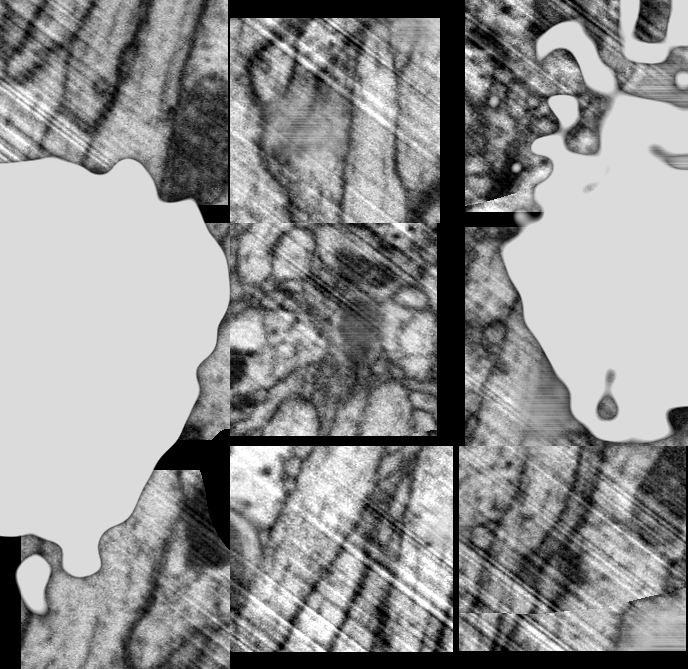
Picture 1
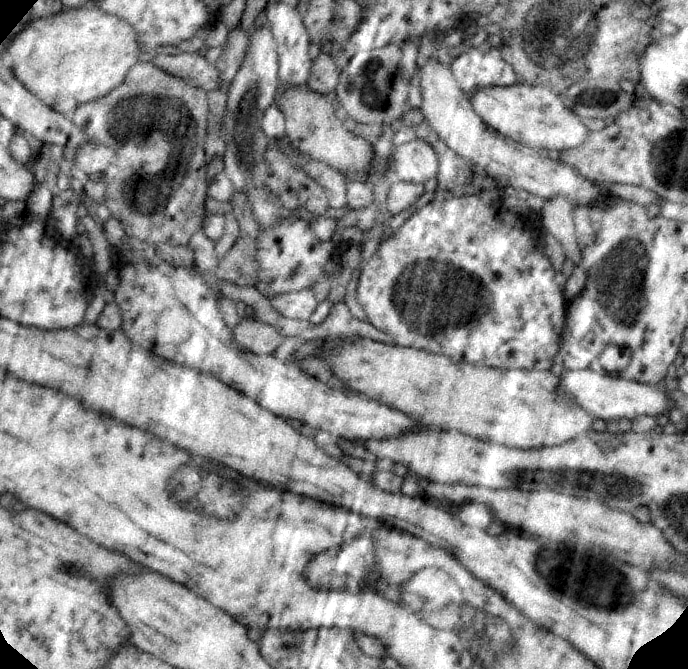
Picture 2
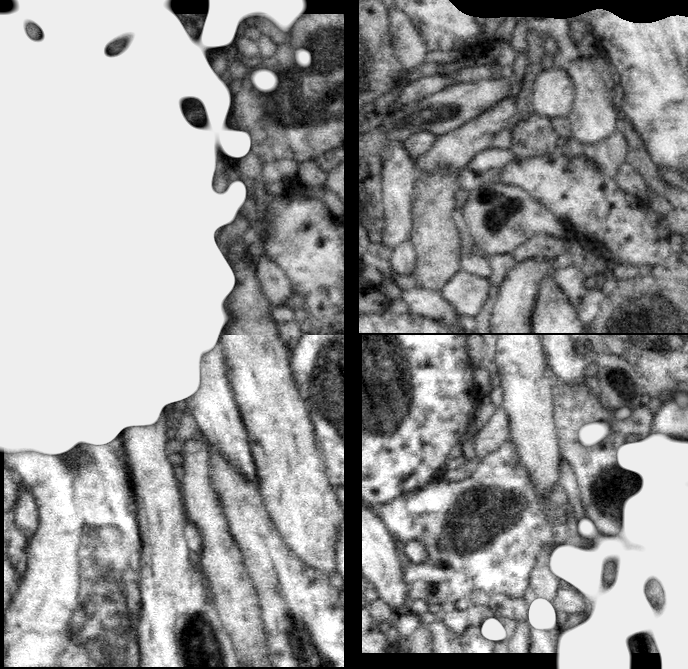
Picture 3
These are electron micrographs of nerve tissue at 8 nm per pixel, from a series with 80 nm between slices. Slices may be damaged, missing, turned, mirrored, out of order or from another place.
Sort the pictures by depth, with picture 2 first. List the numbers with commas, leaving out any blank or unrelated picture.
2, 3, 1

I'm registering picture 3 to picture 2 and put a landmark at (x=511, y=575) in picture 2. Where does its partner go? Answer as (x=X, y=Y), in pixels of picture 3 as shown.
(x=166, y=604)

